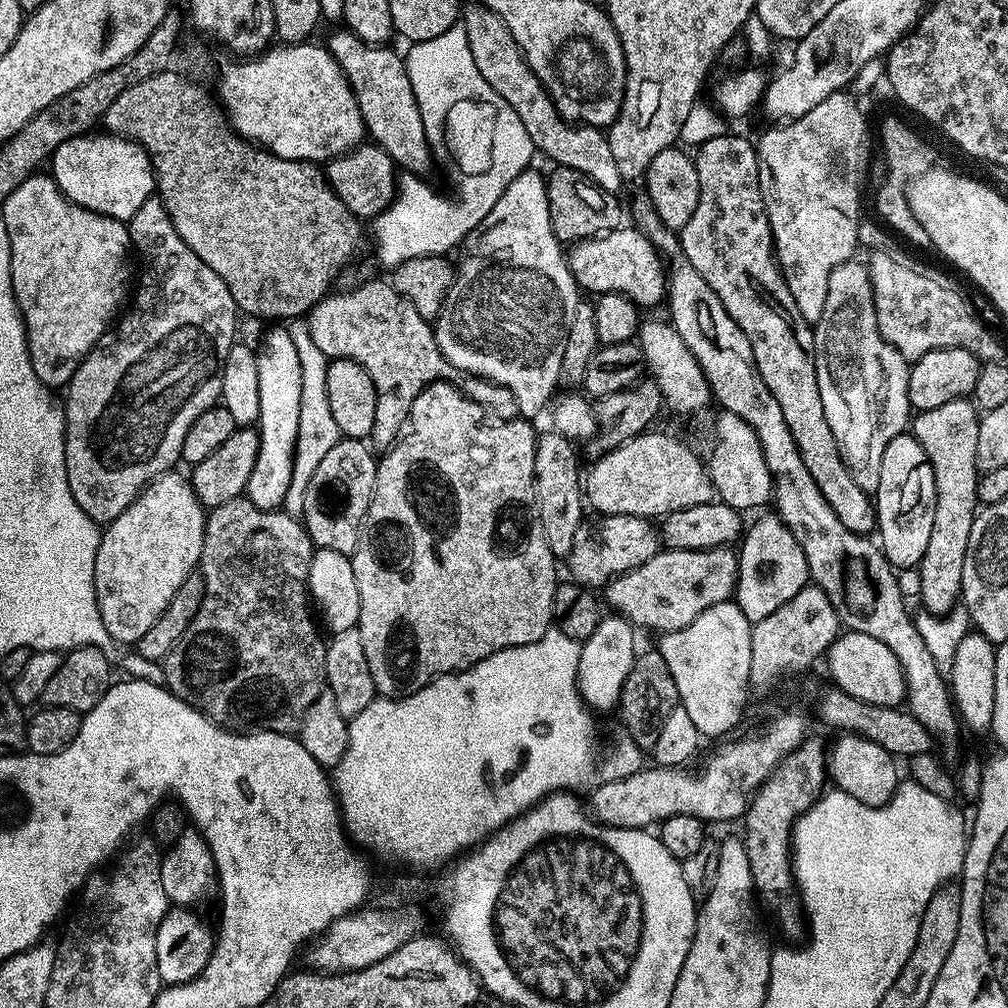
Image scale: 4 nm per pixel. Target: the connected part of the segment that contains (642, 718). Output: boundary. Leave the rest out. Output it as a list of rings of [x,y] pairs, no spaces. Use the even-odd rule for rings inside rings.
[[[656,650],[641,651],[626,678],[618,705],[620,720],[628,731],[625,732],[627,739],[634,741],[641,750],[650,750],[658,742],[658,730],[662,730],[662,722],[666,722],[666,718],[679,704],[680,696],[674,684],[674,675],[670,674],[662,654]]]

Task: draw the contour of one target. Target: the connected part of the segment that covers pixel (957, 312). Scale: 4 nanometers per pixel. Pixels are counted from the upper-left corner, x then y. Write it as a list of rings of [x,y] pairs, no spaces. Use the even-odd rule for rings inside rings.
[[[873,251],[868,261],[872,275],[874,302],[878,314],[878,330],[898,354],[914,362],[919,356],[939,348],[970,350],[981,362],[1001,359],[1000,344],[996,336],[972,313],[968,300],[948,284],[911,268],[904,260],[891,256],[891,251]]]

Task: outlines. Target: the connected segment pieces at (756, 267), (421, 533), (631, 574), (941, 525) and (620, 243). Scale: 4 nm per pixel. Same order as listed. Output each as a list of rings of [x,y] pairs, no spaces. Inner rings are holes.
[[[725,134],[718,138],[710,138],[710,142],[699,145],[697,152],[700,153],[695,153],[694,159],[700,182],[700,197],[698,198],[696,213],[690,218],[690,222],[686,222],[684,228],[679,229],[678,235],[682,250],[686,254],[686,258],[690,258],[690,266],[694,266],[694,270],[698,270],[698,274],[702,274],[702,278],[706,278],[706,286],[710,286],[710,290],[714,290],[714,294],[718,294],[722,306],[726,306],[726,314],[730,314],[730,318],[734,318],[734,322],[738,322],[738,326],[742,326],[746,338],[750,338],[750,346],[754,350],[754,362],[758,374],[762,374],[762,382],[766,382],[766,386],[770,386],[770,394],[774,394],[774,398],[778,398],[778,406],[782,406],[782,418],[786,418],[786,426],[790,426],[790,434],[794,434],[794,442],[802,454],[802,462],[806,462],[806,470],[810,470],[810,478],[814,478],[814,482],[818,482],[818,490],[822,490],[822,498],[826,498],[826,502],[830,502],[830,510],[834,510],[834,514],[838,514],[838,519],[842,521],[842,526],[846,526],[846,530],[861,534],[871,533],[876,528],[876,505],[873,497],[864,492],[862,486],[858,486],[858,482],[854,482],[854,478],[850,478],[850,470],[846,470],[840,457],[838,442],[834,442],[834,434],[830,434],[830,426],[826,423],[826,414],[822,414],[822,398],[818,394],[816,351],[812,341],[813,325],[808,324],[806,318],[802,318],[802,310],[798,310],[798,302],[794,298],[794,294],[790,294],[790,286],[786,282],[784,271],[781,270],[780,264],[776,260],[776,242],[772,238],[772,227],[768,221],[768,211],[764,205],[762,186],[758,178],[758,154],[755,143],[751,139],[748,141],[744,136]]]
[[[439,380],[436,384],[426,385],[422,394],[414,398],[414,406],[410,406],[408,423],[404,431],[395,444],[379,457],[374,494],[370,498],[370,510],[364,519],[364,528],[360,531],[358,546],[350,559],[354,570],[354,582],[358,582],[358,627],[362,634],[362,646],[366,649],[370,678],[374,678],[374,686],[381,697],[400,700],[403,696],[422,690],[438,676],[473,668],[478,662],[490,658],[490,654],[538,642],[538,638],[542,638],[553,627],[552,607],[554,590],[558,583],[558,558],[546,542],[540,511],[536,505],[534,454],[538,432],[528,424],[531,423],[524,418],[503,420],[497,416],[489,416],[484,407],[471,400],[457,385]]]
[[[731,547],[726,548],[707,548],[706,550],[678,550],[677,548],[670,548],[667,550],[661,550],[654,554],[654,558],[650,558],[646,562],[642,562],[642,566],[638,566],[634,570],[624,573],[622,576],[617,576],[615,580],[611,581],[607,585],[606,593],[608,592],[608,600],[606,596],[606,604],[609,609],[615,610],[624,619],[630,621],[637,629],[640,628],[653,628],[656,634],[672,631],[682,631],[684,629],[691,629],[698,617],[704,613],[710,606],[714,606],[715,603],[722,603],[724,601],[731,601],[733,599],[736,590],[736,577],[740,575],[740,562],[737,553],[733,551]]]
[[[971,399],[951,400],[934,410],[916,412],[910,420],[910,434],[926,450],[926,458],[934,470],[936,501],[934,526],[930,526],[930,542],[918,565],[920,572],[920,600],[923,611],[944,616],[957,607],[961,599],[962,566],[966,546],[970,543],[970,526],[978,511],[976,491],[980,476],[976,471],[978,458],[978,426],[980,416]]]
[[[625,226],[605,232],[603,236],[593,236],[590,240],[582,240],[571,245],[567,253],[568,268],[576,279],[581,289],[589,288],[592,294],[603,294],[605,292],[621,292],[629,296],[641,309],[652,308],[656,303],[663,301],[666,296],[666,269],[660,253],[650,242],[650,238],[643,236],[634,226]]]

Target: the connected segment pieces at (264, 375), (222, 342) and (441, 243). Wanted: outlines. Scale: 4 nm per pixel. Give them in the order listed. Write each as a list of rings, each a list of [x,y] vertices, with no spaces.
[[[272,326],[256,348],[258,362],[259,434],[258,459],[245,488],[245,496],[259,509],[278,510],[284,503],[293,477],[293,454],[296,452],[298,419],[301,413],[302,368],[291,331]]]
[[[149,198],[138,206],[138,210],[132,215],[132,219],[127,221],[128,238],[131,247],[134,249],[134,256],[140,259],[140,284],[136,297],[132,300],[132,309],[128,313],[125,311],[119,317],[118,323],[111,330],[105,332],[104,337],[92,349],[88,357],[80,363],[78,370],[68,379],[66,391],[68,397],[63,397],[62,407],[64,409],[64,449],[66,450],[66,478],[70,482],[70,494],[74,494],[74,502],[82,506],[84,513],[96,521],[97,525],[107,526],[112,523],[122,510],[126,510],[136,497],[140,495],[143,488],[152,480],[158,479],[163,472],[175,469],[180,460],[182,441],[186,438],[186,430],[206,410],[217,407],[222,390],[222,374],[224,373],[224,363],[226,354],[230,354],[236,336],[236,316],[238,309],[226,282],[178,238],[178,230],[174,230],[174,222],[170,222],[170,214],[166,214],[166,206],[158,198]]]
[[[456,23],[453,28],[446,30],[446,34],[438,34],[438,38],[415,41],[409,48],[412,49],[406,52],[404,65],[408,71],[410,86],[414,86],[414,98],[418,102],[418,110],[422,114],[422,126],[426,130],[428,146],[436,150],[439,149],[439,144],[444,144],[445,150],[448,151],[449,158],[456,163],[457,170],[464,176],[460,176],[456,180],[456,188],[460,191],[460,197],[458,197],[457,200],[451,200],[448,196],[439,196],[438,193],[432,192],[431,186],[424,181],[425,177],[423,175],[404,174],[399,177],[396,185],[396,197],[392,200],[392,205],[380,216],[375,217],[374,220],[374,224],[376,224],[376,256],[385,264],[385,269],[388,270],[397,268],[402,262],[406,262],[410,258],[418,258],[419,256],[442,256],[451,253],[451,248],[459,249],[469,234],[482,222],[482,218],[486,218],[486,214],[490,214],[494,202],[498,202],[498,198],[502,198],[506,186],[510,186],[510,182],[514,182],[514,178],[518,178],[518,174],[522,174],[529,165],[531,165],[528,163],[531,162],[532,156],[534,157],[530,134],[526,134],[526,126],[522,126],[522,118],[518,118],[518,114],[514,114],[510,102],[506,102],[506,98],[502,98],[502,94],[498,94],[494,90],[494,86],[490,86],[490,82],[486,82],[486,78],[482,78],[482,74],[478,74],[478,66],[474,66],[474,54],[470,54],[470,46],[468,45],[463,23]]]

